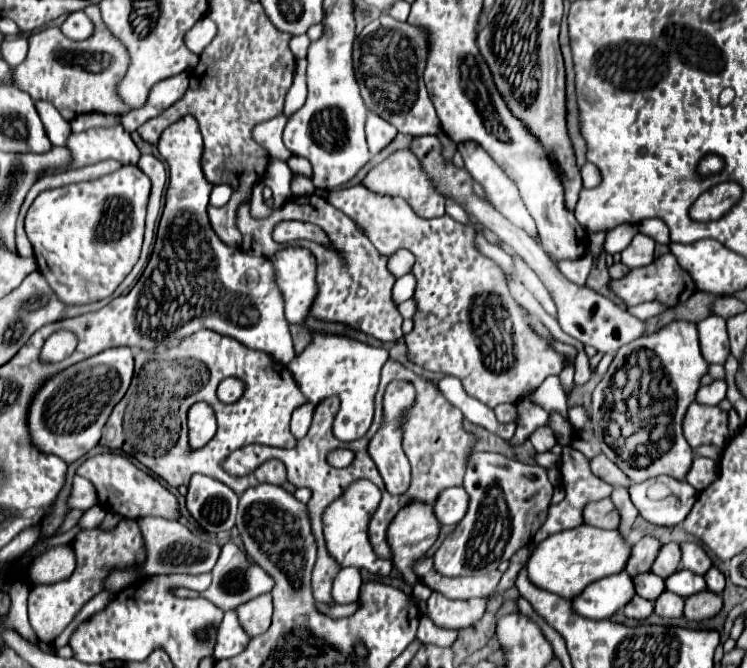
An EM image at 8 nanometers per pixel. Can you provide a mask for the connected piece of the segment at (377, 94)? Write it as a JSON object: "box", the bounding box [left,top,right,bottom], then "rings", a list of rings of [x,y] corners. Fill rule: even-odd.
{"box":[353,13,439,137],"rings":[[[385,13],[371,21],[355,39],[353,67],[367,109],[389,121],[399,133],[411,137],[439,133],[439,119],[423,83],[425,61],[425,35],[419,29],[399,23]]]}

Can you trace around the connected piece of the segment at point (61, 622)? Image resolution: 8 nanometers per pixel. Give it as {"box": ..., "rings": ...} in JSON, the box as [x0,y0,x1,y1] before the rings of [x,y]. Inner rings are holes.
{"box":[29,519,145,643],"rings":[[[121,519],[121,523],[113,531],[94,529],[80,532],[71,541],[71,549],[75,553],[77,567],[69,579],[59,581],[55,585],[37,585],[29,589],[29,623],[33,625],[39,639],[45,643],[53,643],[55,637],[61,635],[63,629],[67,627],[67,605],[71,605],[71,621],[73,621],[73,617],[81,611],[81,607],[91,597],[103,591],[107,571],[129,569],[141,565],[145,559],[145,541],[135,519]]]}

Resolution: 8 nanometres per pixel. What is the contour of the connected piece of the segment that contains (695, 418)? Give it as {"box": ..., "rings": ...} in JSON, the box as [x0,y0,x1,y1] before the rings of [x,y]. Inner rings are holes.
{"box":[683,403,729,449],"rings":[[[693,403],[683,421],[683,435],[693,449],[699,445],[715,445],[723,449],[729,441],[727,411]]]}

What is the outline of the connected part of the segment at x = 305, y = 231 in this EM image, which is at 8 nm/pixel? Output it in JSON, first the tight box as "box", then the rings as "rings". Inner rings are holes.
{"box":[273,221,327,243],"rings":[[[283,221],[275,227],[273,235],[275,235],[275,241],[279,241],[279,243],[287,243],[287,241],[295,241],[295,239],[311,239],[317,243],[327,243],[327,235],[323,235],[323,231],[319,231],[319,227],[301,223],[301,221]]]}

